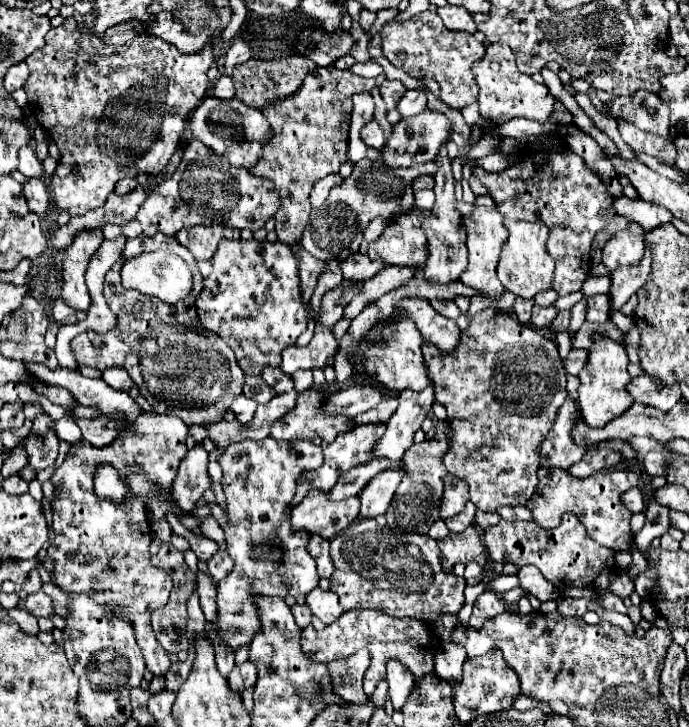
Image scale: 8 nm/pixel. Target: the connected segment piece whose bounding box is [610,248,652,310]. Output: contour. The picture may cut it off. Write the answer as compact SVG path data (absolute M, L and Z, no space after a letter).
M646 248L644 258L638 266L628 266L628 268L624 266L612 272L612 288L610 288L612 310L620 310L620 306L644 286L650 270L652 270L652 256L650 250Z

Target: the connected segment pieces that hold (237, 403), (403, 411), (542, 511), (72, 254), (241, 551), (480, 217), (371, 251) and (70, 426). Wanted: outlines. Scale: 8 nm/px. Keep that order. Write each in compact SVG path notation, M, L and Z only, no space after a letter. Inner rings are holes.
M244 394L236 396L236 400L232 402L232 412L236 414L236 420L242 424L242 426L248 426L254 412L256 412L256 402L252 398L246 398Z
M434 386L428 390L412 392L404 390L398 396L398 408L386 424L386 432L372 448L374 458L388 458L392 462L402 462L404 452L414 444L414 434L422 428L434 402Z
M540 470L538 486L532 498L526 502L530 508L534 520L544 528L556 528L560 524L562 514L570 512L574 514L586 528L588 536L594 538L598 544L608 546L610 550L622 550L622 552L634 552L638 550L634 544L634 536L630 532L630 516L632 512L622 504L620 496L638 486L638 474L628 470L612 470L612 472L600 472L592 474L588 478L576 478L564 470Z
M86 230L86 232L76 234L72 246L68 246L66 250L64 268L62 268L62 276L64 276L62 300L74 310L86 312L90 308L84 274L86 274L92 254L98 250L102 240L104 240L102 230Z
M272 436L266 440L240 440L232 442L226 448L226 454L220 456L220 466L224 470L222 478L222 490L226 496L226 512L228 512L228 524L224 526L226 542L228 542L228 554L236 562L232 572L218 582L218 620L216 628L220 630L222 638L232 646L238 648L242 644L250 644L256 630L260 630L260 620L256 618L256 604L252 602L252 594L268 594L268 596L300 596L308 594L318 586L318 574L316 574L316 562L308 554L308 534L292 532L288 526L288 514L284 510L288 508L292 496L296 494L296 480L302 470L316 468L322 462L322 448L312 444L310 440L292 440L292 442L276 442ZM258 542L270 542L270 554L266 560L252 560L252 550Z
M478 196L476 198L476 208L464 216L460 220L468 240L466 240L466 246L468 246L468 266L460 278L462 284L470 286L470 288L476 288L476 290L482 290L482 294L488 294L490 298L498 298L504 290L504 286L500 286L500 280L496 276L496 266L498 266L498 256L500 256L500 250L504 246L504 242L508 240L508 230L502 222L502 214L496 210L494 206L494 200L490 196Z
M418 210L415 214L404 214L393 218L384 229L381 236L374 242L371 242L368 249L368 255L372 260L381 259L386 264L400 264L400 266L422 266L428 260L428 240L422 230L424 212Z
M64 417L56 420L54 430L56 430L56 436L58 436L59 440L68 444L74 444L74 442L82 440L81 430L76 426L76 422L72 418Z

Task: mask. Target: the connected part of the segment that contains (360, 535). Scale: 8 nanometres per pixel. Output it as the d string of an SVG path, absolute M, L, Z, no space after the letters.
M376 520L354 522L330 540L330 556L336 568L330 576L330 590L338 594L344 610L372 608L394 618L418 618L426 624L432 624L438 616L456 614L464 604L466 580L456 576L454 572L442 570L436 540L432 540L426 534L398 532L388 526L378 526Z

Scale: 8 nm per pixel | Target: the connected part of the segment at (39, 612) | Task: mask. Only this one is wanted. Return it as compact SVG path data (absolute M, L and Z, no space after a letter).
M42 590L36 592L36 594L30 594L26 600L20 600L20 608L28 610L36 618L42 618L42 616L48 618L48 616L52 616L56 612L54 604L52 604L52 598L48 598Z

